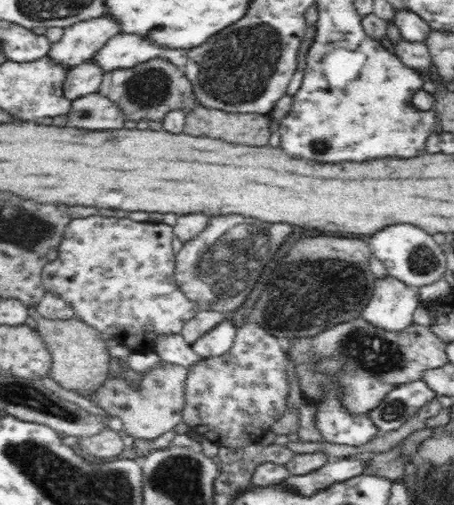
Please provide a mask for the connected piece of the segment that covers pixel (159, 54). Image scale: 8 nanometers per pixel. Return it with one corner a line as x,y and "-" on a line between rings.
136,34
114,36
93,56
104,72
132,68
148,59
162,58
172,61
181,70
185,67
188,54
185,49
160,47

